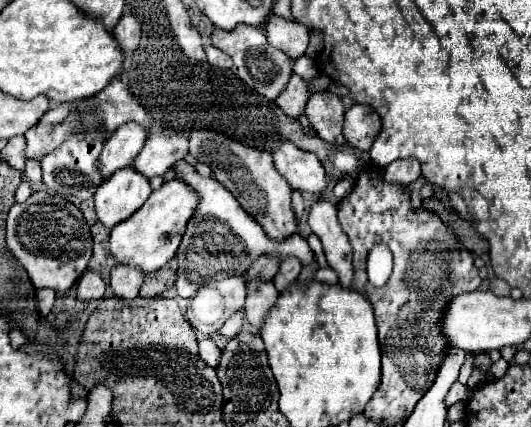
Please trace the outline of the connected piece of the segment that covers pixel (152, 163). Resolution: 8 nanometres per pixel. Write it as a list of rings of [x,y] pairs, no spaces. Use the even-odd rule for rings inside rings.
[[[153,130],[147,138],[143,150],[133,162],[133,168],[143,172],[143,176],[163,176],[171,164],[183,160],[189,152],[189,136],[175,130]]]

